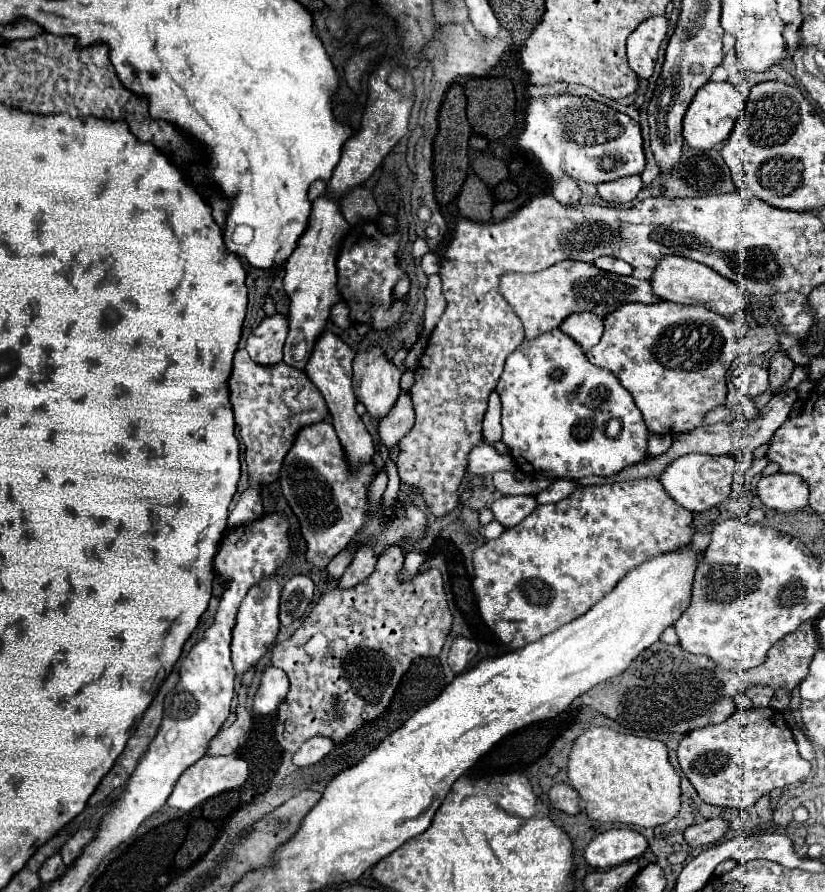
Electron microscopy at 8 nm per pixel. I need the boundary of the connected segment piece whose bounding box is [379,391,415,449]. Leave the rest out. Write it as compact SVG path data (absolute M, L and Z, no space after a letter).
M408 391L401 392L399 402L395 402L395 406L391 408L389 418L381 418L379 420L379 436L383 446L393 449L397 443L411 428L415 422L415 412L413 412L413 402L411 402L411 394Z

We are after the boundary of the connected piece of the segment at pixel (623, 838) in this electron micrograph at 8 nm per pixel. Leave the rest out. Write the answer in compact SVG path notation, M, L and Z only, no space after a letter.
M613 828L595 836L583 856L589 866L605 870L641 856L649 848L647 838L633 828Z

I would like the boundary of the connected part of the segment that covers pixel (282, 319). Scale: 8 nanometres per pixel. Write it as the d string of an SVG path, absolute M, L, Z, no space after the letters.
M287 314L265 316L247 338L247 350L259 364L277 364L283 360L283 344L289 332Z

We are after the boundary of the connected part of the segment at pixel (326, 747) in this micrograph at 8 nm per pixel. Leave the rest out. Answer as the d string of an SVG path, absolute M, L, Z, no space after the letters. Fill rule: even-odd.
M313 736L309 738L295 754L293 754L293 764L297 766L311 766L317 760L321 760L325 754L329 754L329 750L333 748L333 740L331 738L321 738L321 736Z

